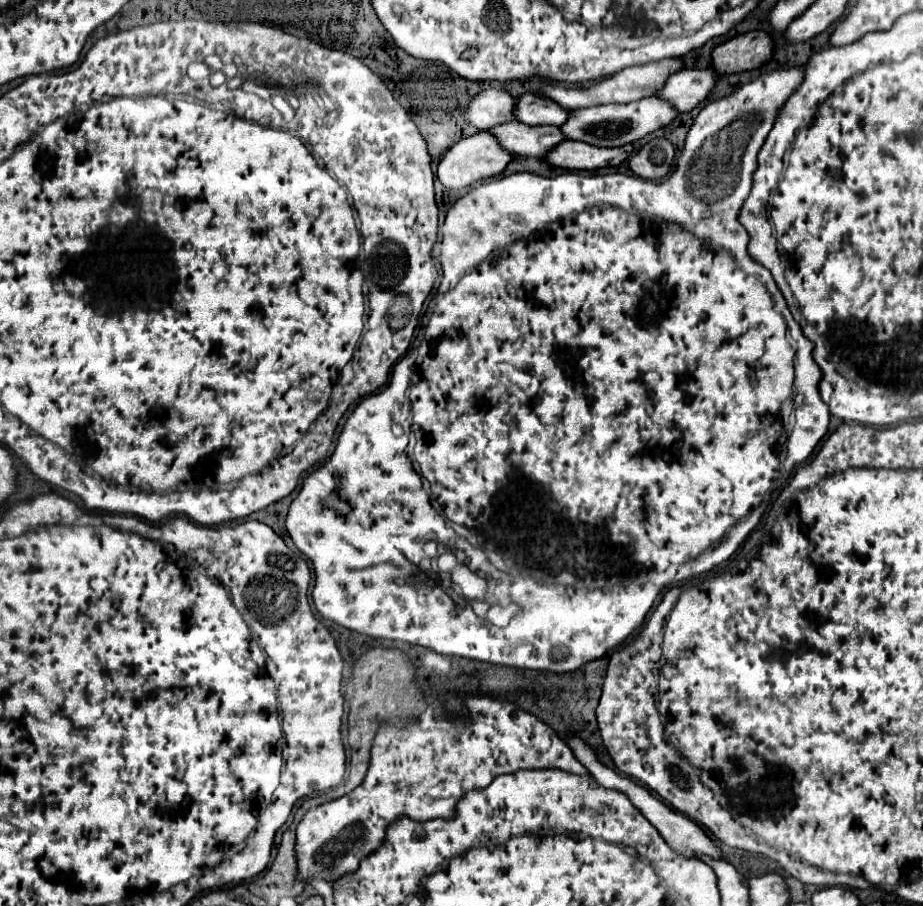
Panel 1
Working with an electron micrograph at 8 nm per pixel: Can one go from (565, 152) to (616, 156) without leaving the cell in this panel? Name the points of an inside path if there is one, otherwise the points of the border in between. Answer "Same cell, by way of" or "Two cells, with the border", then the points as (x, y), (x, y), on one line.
Same cell, by way of (594, 160), (615, 154)

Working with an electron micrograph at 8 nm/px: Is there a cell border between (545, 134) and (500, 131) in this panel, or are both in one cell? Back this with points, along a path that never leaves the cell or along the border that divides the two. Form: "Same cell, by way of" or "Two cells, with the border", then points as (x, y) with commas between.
Same cell, by way of (523, 133)

